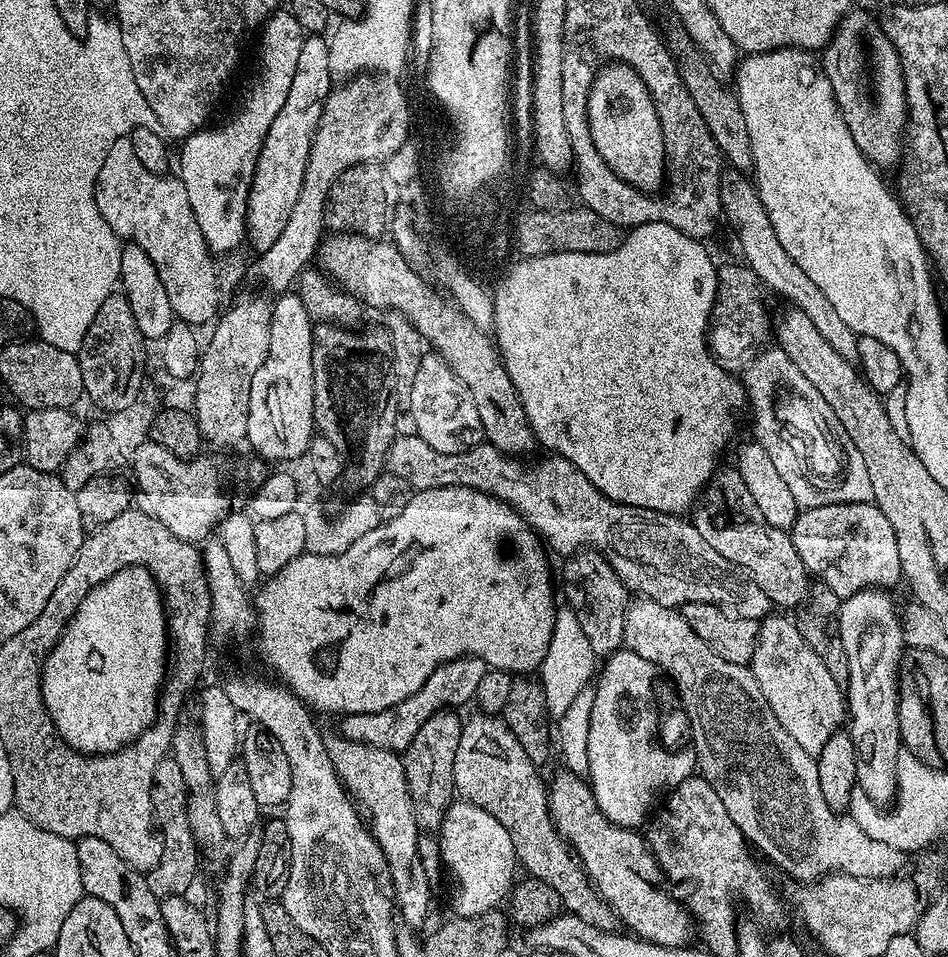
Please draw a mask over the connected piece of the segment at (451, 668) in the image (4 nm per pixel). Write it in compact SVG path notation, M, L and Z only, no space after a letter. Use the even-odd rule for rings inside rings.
M460 656L458 659L447 660L435 668L430 678L423 683L415 694L386 710L376 712L360 712L346 714L341 717L340 734L352 741L362 741L376 745L379 748L388 748L398 754L408 748L418 734L422 722L426 722L434 713L469 702L475 697L482 678L488 671L487 665L477 656Z

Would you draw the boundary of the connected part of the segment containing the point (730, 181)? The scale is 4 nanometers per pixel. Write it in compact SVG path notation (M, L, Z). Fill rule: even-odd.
M728 170L720 177L720 207L723 219L729 220L736 227L736 236L740 239L741 250L744 251L743 263L752 269L761 285L768 290L773 288L790 300L788 302L793 307L802 310L810 318L810 322L814 322L814 326L822 333L822 338L826 338L826 342L830 342L830 346L834 346L834 350L838 350L842 358L856 362L858 358L856 332L850 330L846 322L842 322L840 315L834 311L834 306L830 306L826 294L822 294L822 290L818 290L818 286L814 286L814 282L806 278L806 270L802 270L802 266L798 266L798 262L794 262L794 258L786 254L762 206L755 183L745 173Z

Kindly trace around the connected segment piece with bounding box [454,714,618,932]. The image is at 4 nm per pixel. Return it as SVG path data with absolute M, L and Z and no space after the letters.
M477 714L466 720L462 730L462 738L458 738L458 750L454 754L454 782L456 792L463 799L469 800L474 806L482 806L486 814L494 814L502 826L506 826L506 834L510 834L510 842L514 842L516 859L521 865L528 867L527 871L537 876L542 882L554 886L558 890L561 905L571 915L590 922L607 932L615 932L618 928L618 917L615 910L608 905L597 891L595 884L588 879L587 872L580 864L575 852L568 847L568 841L560 835L552 820L552 811L548 808L549 785L540 777L541 769L522 750L518 738L506 726L499 715Z

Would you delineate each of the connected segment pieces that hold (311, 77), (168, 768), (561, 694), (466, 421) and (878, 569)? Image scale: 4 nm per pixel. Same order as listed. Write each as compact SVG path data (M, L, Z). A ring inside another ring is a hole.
M320 34L305 35L298 67L294 69L290 94L286 94L282 110L278 110L270 130L266 130L258 162L254 166L244 226L247 243L252 243L257 253L270 250L270 246L278 242L286 221L290 219L294 201L298 199L298 190L302 190L302 174L306 174L312 135L316 133L316 127L322 118L324 99L332 92L333 87L328 40Z
M165 758L154 766L154 782L150 790L152 813L156 815L158 831L162 838L162 858L158 866L146 873L150 891L165 900L171 896L182 896L191 893L192 883L196 880L196 867L200 864L201 849L194 838L188 813L188 787L186 778L182 778L182 766L174 758Z
M561 607L556 613L554 634L550 634L550 646L546 650L546 658L538 669L538 679L543 686L546 709L551 719L563 719L576 694L591 683L596 672L594 663L597 663L597 660L594 650L590 650L590 638L586 638L582 626L578 626L576 615L571 608Z
M425 351L422 362L418 362L418 375L410 386L410 406L407 411L412 415L415 435L426 442L434 450L442 454L459 454L472 448L484 440L482 418L478 418L478 410L474 407L474 397L470 390L450 370L446 361L437 356L435 351Z
M875 503L831 504L805 508L794 521L790 535L794 542L794 550L798 550L798 558L802 558L809 573L819 583L834 590L834 594L838 594L841 598L865 592L867 588L888 590L891 589L891 584L901 583L898 538L894 534L894 526L890 526L886 514L882 514L882 510L877 508Z

